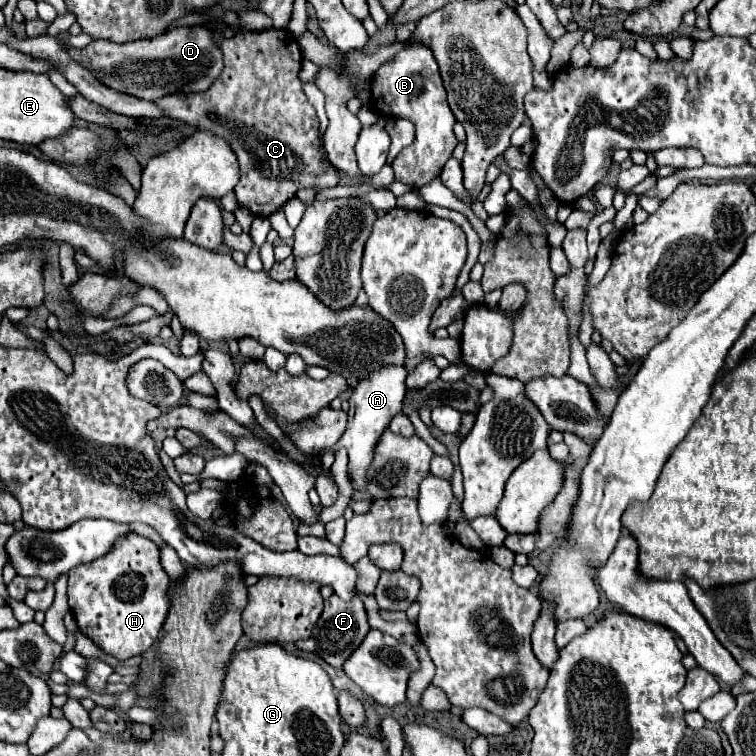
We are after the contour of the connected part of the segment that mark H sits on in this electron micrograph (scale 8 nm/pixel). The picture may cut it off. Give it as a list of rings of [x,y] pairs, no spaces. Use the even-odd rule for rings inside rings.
[[[137,533],[131,537],[123,537],[107,557],[99,557],[99,561],[91,561],[91,565],[79,565],[69,573],[69,609],[79,623],[79,629],[85,637],[89,637],[103,653],[127,661],[129,657],[145,653],[159,637],[165,617],[169,613],[169,575],[159,563],[159,547]]]

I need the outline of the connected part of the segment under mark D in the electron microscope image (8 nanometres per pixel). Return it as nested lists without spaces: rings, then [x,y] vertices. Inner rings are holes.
[[[201,25],[179,27],[179,29],[167,31],[163,35],[157,35],[153,39],[137,39],[137,41],[129,41],[129,43],[113,43],[113,41],[97,39],[91,45],[87,45],[83,51],[67,51],[67,53],[81,65],[89,63],[93,67],[99,67],[103,71],[103,77],[97,75],[97,79],[101,83],[105,83],[107,87],[111,87],[115,91],[121,91],[121,93],[141,97],[141,99],[147,99],[147,101],[155,101],[155,99],[159,99],[167,93],[205,91],[223,69],[221,51],[217,51],[217,47],[213,45],[211,31],[207,27],[201,27]]]

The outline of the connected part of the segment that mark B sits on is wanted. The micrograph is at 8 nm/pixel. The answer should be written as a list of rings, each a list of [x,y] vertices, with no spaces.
[[[411,45],[407,51],[401,51],[395,59],[383,65],[371,81],[371,107],[379,117],[387,119],[407,119],[415,125],[415,139],[409,147],[401,149],[401,153],[391,163],[395,171],[395,179],[421,189],[433,179],[439,177],[443,165],[451,157],[457,147],[457,137],[453,133],[455,117],[447,105],[447,93],[433,59],[433,53],[423,45]]]

